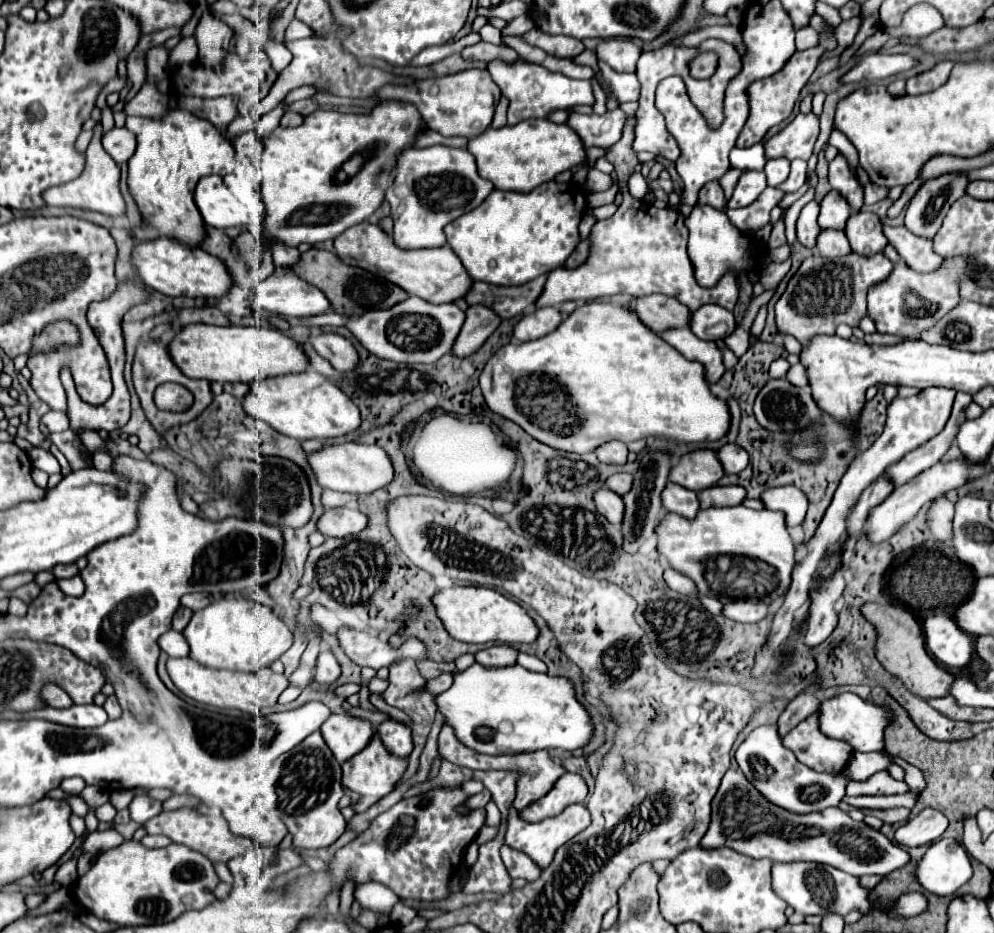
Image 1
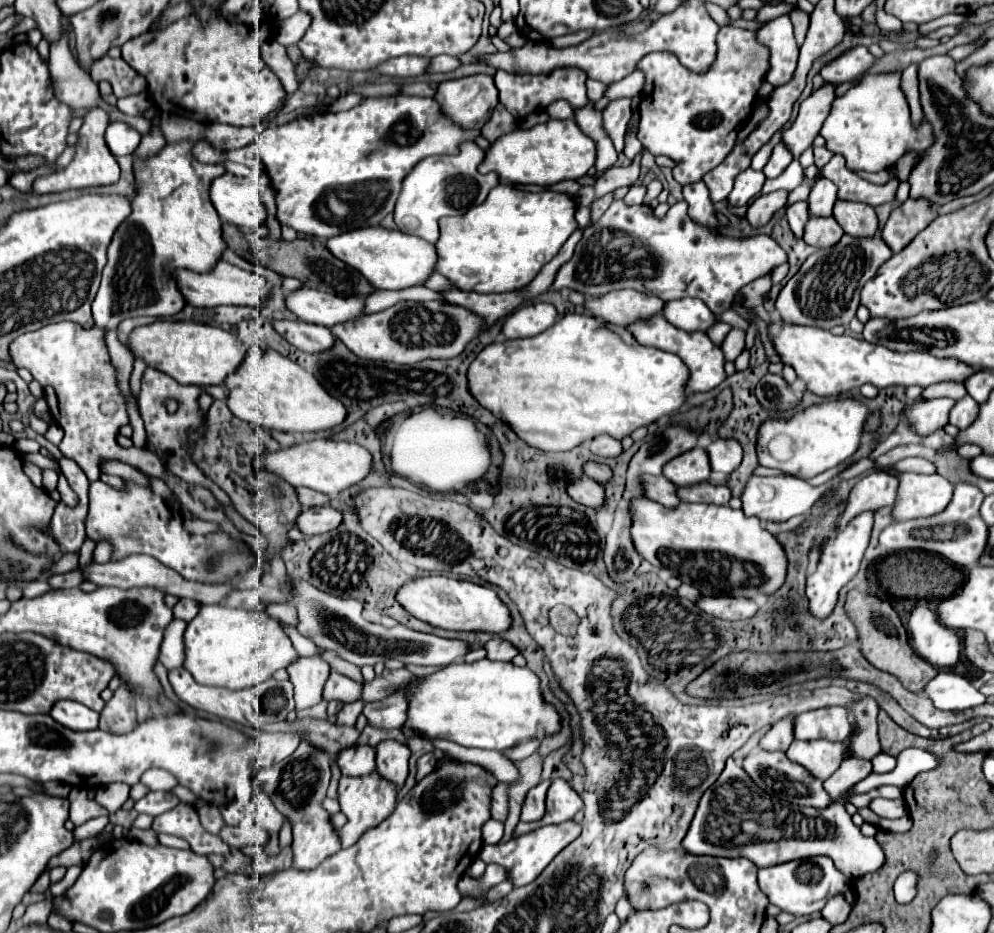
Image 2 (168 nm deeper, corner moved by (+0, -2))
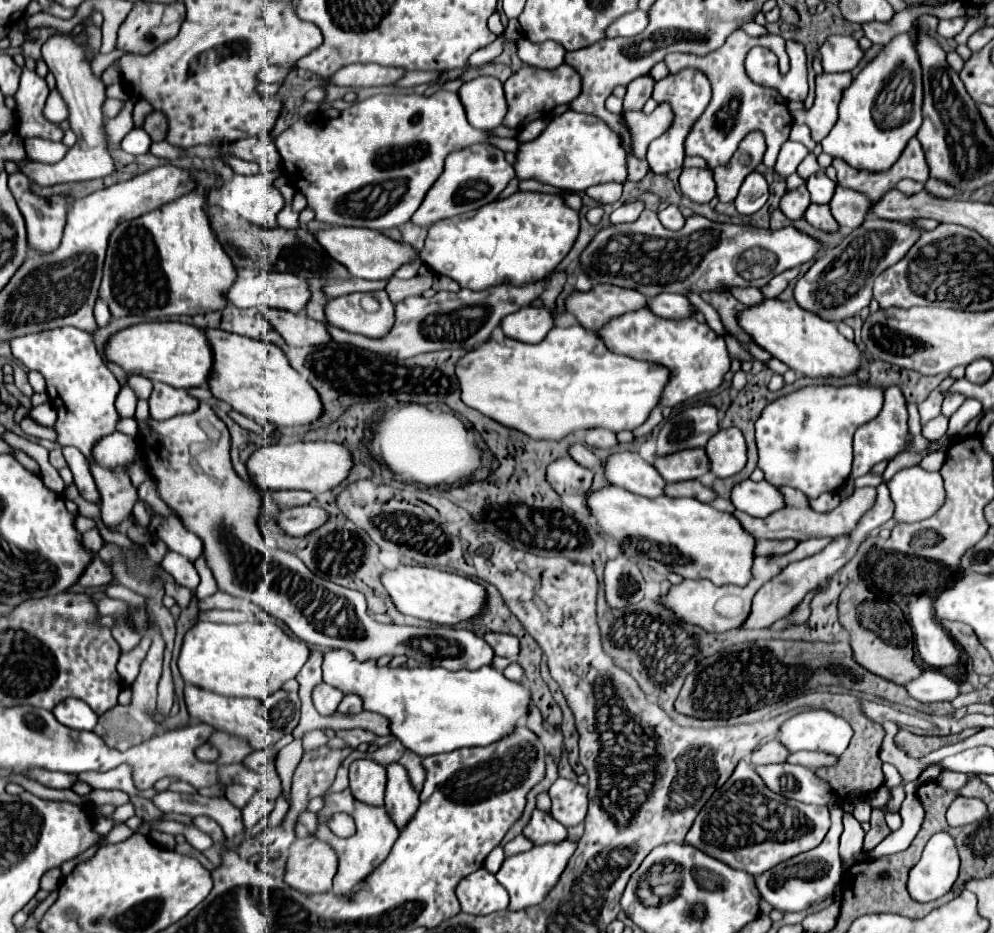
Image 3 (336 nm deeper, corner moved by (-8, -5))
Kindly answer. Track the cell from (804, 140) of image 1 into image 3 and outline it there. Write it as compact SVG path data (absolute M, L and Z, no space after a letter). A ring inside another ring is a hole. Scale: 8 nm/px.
M836 72L836 74L818 74L816 76L816 100L814 106L806 112L806 124L812 130L812 140L820 142L826 138L830 128L838 120L838 104L842 92L850 86L852 74L850 72Z

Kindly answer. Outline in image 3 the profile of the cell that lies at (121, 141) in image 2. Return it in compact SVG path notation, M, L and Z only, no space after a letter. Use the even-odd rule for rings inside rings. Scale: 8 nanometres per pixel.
M134 128L134 130L132 130L132 132L122 140L120 148L122 148L124 152L128 152L128 154L140 156L140 154L146 154L146 152L150 150L150 144L152 144L150 136L148 136L144 130Z

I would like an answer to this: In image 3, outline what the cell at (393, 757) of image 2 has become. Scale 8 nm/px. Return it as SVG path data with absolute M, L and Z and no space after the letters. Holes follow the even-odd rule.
M390 764L388 768L388 786L386 786L386 812L390 820L402 830L416 814L420 800L418 792L410 786L408 774L400 764Z

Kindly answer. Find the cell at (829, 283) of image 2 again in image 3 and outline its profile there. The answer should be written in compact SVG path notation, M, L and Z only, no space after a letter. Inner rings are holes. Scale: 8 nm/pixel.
M866 218L842 240L842 244L838 244L812 264L812 268L798 280L794 298L798 300L800 308L814 312L828 322L840 322L854 316L870 304L874 280L886 268L902 260L912 244L920 238L920 234L922 228L918 228L918 224L914 222Z

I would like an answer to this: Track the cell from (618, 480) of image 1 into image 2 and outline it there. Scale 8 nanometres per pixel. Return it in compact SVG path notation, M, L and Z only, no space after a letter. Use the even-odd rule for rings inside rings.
M586 463L584 473L598 483L608 483L612 479L612 469L608 465L602 465L602 463Z

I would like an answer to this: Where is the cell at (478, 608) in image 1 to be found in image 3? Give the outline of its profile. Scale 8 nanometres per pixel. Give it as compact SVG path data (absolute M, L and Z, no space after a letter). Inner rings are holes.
M398 566L394 570L384 570L380 574L380 580L390 594L394 606L402 614L434 624L452 626L462 620L470 620L478 616L486 604L486 592L478 582L432 566Z

